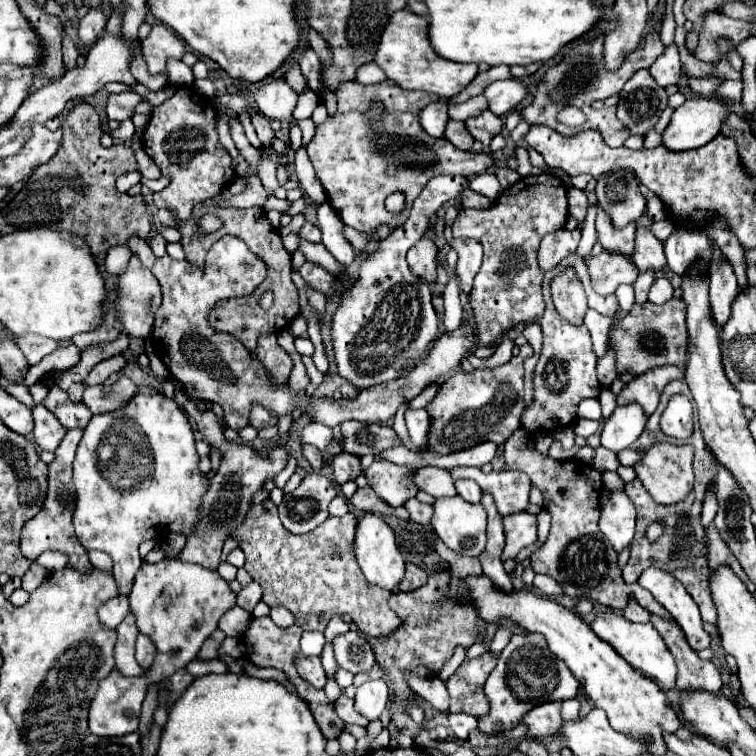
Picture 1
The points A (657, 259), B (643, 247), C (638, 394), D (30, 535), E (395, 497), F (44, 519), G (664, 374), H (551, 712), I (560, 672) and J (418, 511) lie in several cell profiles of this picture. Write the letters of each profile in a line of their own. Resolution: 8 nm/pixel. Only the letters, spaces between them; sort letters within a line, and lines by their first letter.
A B
C G
D F
E
H
I
J

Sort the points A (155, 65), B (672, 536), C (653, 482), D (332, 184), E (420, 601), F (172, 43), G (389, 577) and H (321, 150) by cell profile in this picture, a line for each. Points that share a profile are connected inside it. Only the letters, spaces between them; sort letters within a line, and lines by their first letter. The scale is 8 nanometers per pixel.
A F
B
C
D H
E
G

